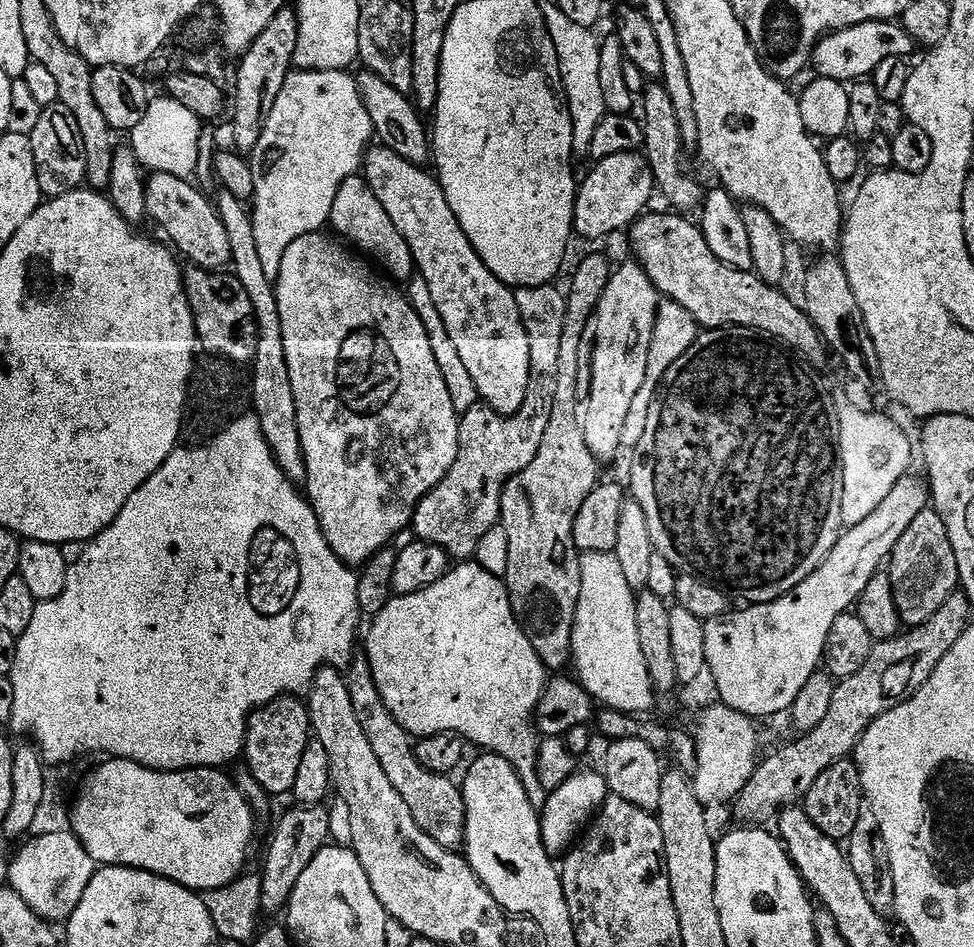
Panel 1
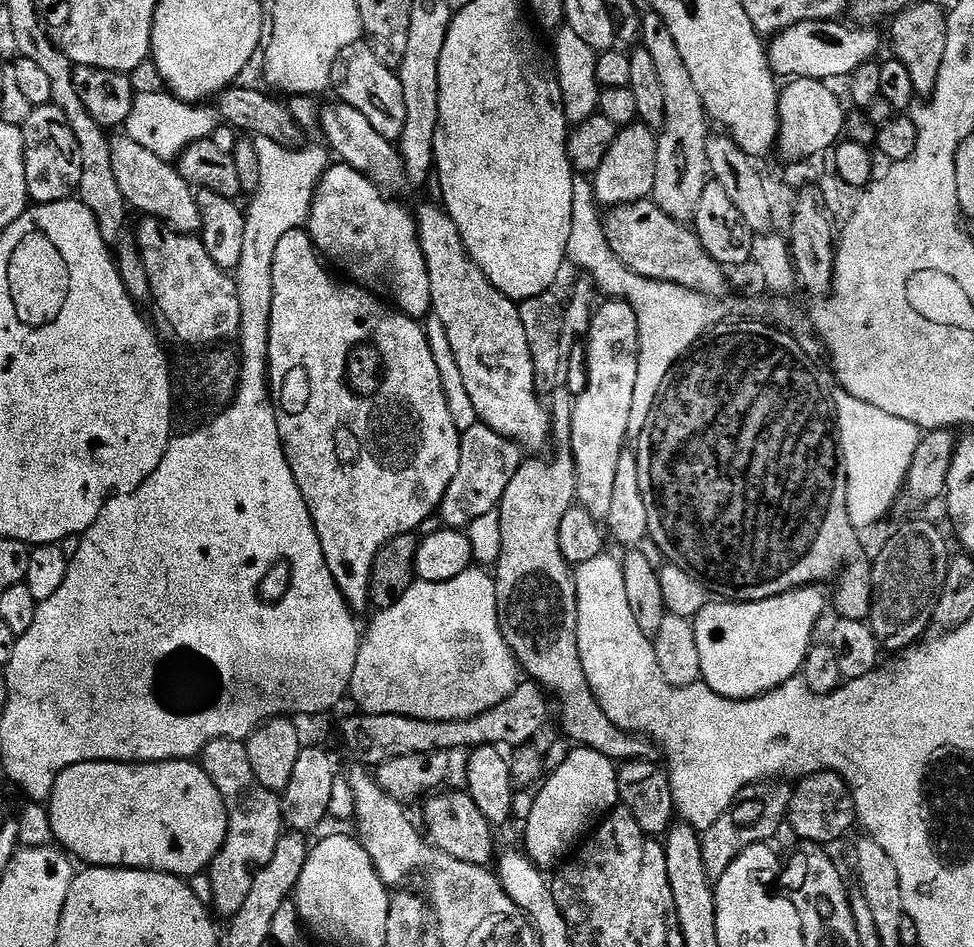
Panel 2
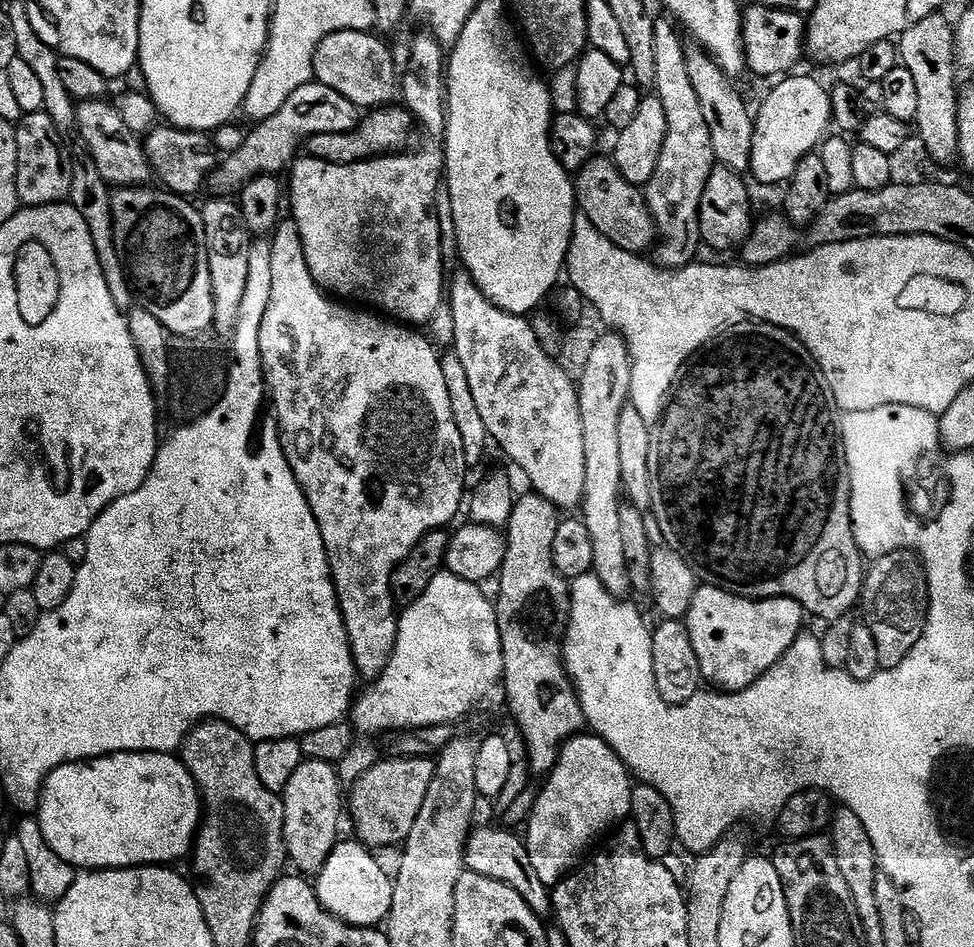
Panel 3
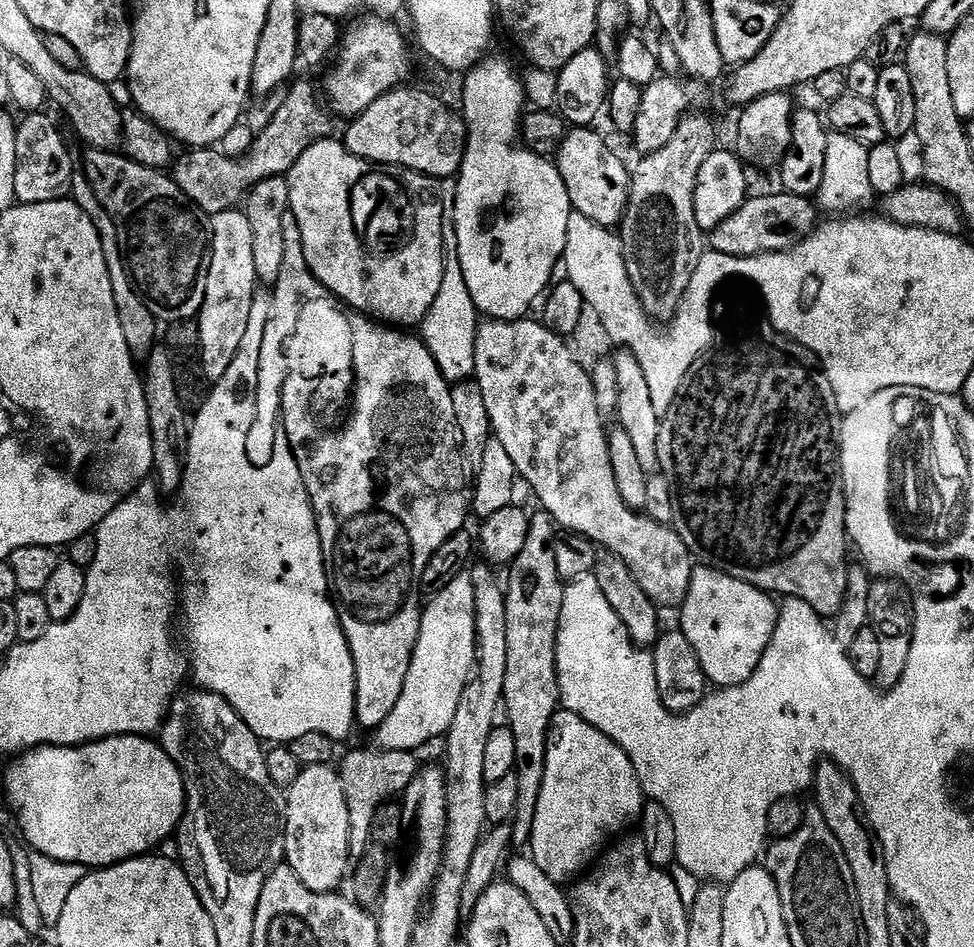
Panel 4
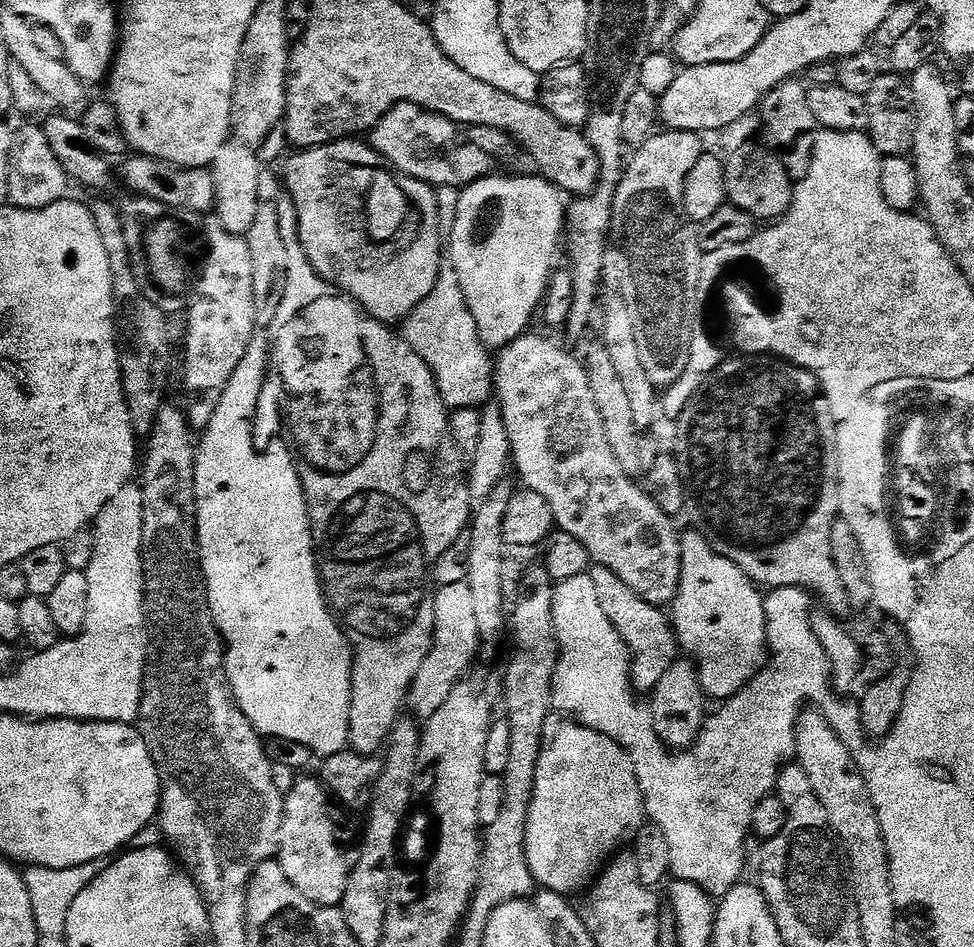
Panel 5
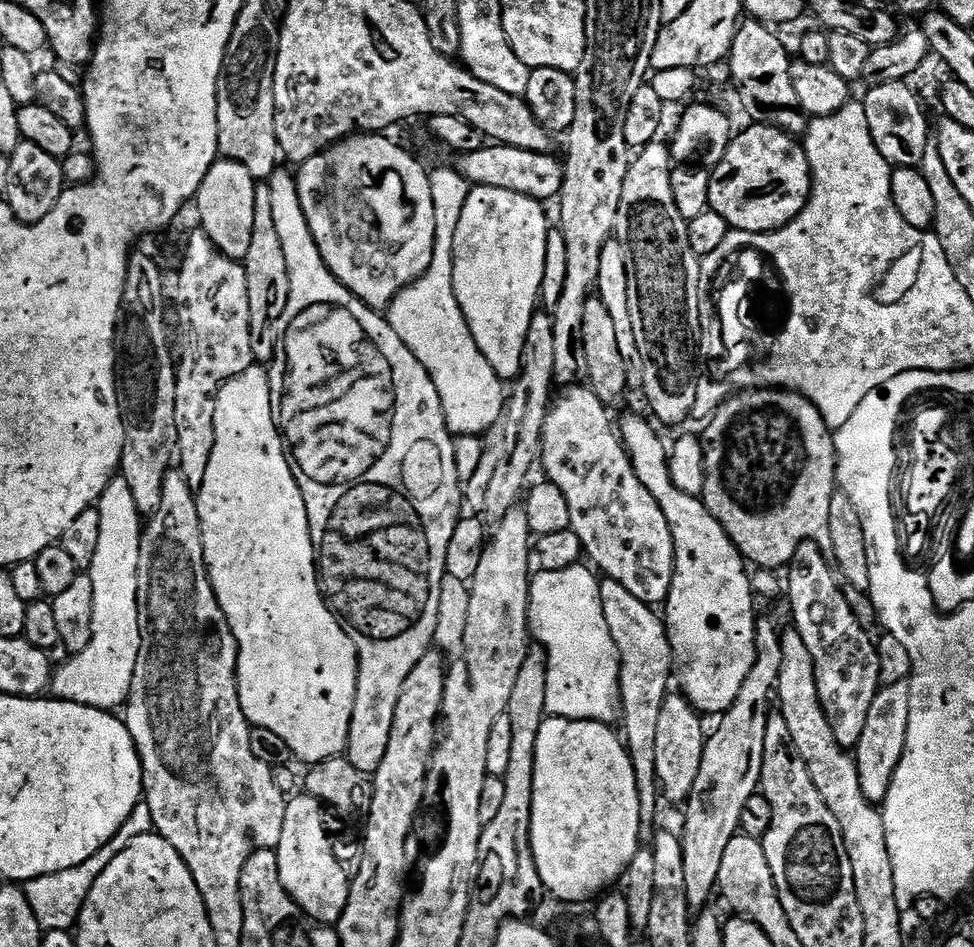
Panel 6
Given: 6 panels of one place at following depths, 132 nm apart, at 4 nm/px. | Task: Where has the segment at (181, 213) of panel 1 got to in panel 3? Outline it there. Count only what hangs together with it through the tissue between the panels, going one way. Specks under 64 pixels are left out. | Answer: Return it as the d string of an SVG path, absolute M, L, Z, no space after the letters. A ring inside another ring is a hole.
M107 99L82 100L76 106L76 128L80 131L80 139L87 155L92 157L94 166L98 166L98 174L116 188L134 188L144 186L153 179L152 167L148 164L148 156L144 153L141 137L126 122L122 122L122 114L118 114L116 104Z

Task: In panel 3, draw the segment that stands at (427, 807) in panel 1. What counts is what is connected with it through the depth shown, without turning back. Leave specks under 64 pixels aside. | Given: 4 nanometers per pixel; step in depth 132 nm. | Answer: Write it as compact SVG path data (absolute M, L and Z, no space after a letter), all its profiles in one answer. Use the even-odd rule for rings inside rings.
M504 826L498 828L477 827L472 835L468 837L468 844L464 847L464 863L467 871L474 874L482 874L486 878L494 878L522 894L522 898L537 916L541 918L551 917L552 894L549 885L538 878L534 870L534 862L530 862L527 843L515 836L515 831Z

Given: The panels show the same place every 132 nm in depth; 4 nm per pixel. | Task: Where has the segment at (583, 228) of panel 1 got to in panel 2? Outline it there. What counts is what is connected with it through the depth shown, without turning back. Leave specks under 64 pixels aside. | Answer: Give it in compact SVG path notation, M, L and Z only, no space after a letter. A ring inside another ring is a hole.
M639 122L629 124L628 127L619 129L614 138L614 146L610 146L610 154L602 158L602 166L594 174L594 187L596 190L596 203L605 209L617 208L620 204L633 204L639 200L647 200L654 190L654 170L658 170L657 133L647 124Z

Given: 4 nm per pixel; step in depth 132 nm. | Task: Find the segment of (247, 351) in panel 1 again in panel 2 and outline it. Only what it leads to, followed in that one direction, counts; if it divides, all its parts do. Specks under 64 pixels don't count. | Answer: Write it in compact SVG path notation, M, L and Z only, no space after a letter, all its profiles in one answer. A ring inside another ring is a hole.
M144 218L141 219L141 224L134 229L134 234L137 238L137 244L140 247L140 253L142 254L142 262L146 266L146 274L150 278L150 290L152 291L152 300L154 304L160 307L162 315L168 319L168 324L181 336L184 340L189 340L192 344L208 344L204 346L212 346L215 340L228 340L237 335L240 330L240 303L238 302L238 294L236 293L236 282L235 279L225 269L218 267L214 262L214 258L210 258L210 254L206 250L204 241L200 239L199 235L196 234L181 234L171 227L165 225L164 221L157 220L155 218Z

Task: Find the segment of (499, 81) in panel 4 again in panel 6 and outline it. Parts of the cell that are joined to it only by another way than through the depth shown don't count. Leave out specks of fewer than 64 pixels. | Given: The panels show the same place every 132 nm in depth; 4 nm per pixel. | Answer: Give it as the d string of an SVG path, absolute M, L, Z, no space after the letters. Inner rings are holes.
M476 186L469 191L466 206L462 206L458 230L454 230L454 294L458 298L458 306L470 326L470 334L474 334L478 350L482 350L486 362L494 366L505 382L515 381L520 374L526 334L533 314L538 311L550 231L544 208L545 205L533 196L518 194L514 190Z

